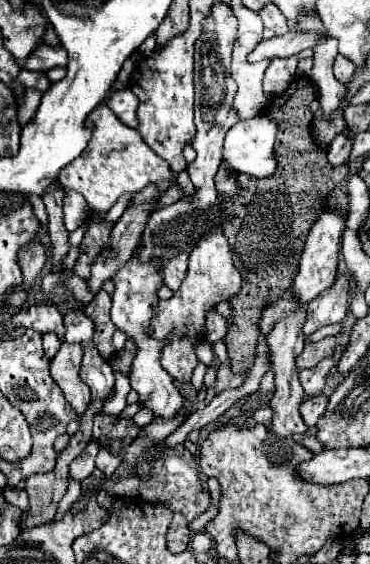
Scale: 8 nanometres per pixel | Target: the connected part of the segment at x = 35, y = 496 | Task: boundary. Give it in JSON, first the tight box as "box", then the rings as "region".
{"box":[20,400,102,530],"region":[[[92,400],[88,410],[78,418],[80,420],[80,432],[76,436],[70,438],[70,446],[64,448],[60,454],[58,454],[58,460],[56,460],[56,468],[52,472],[46,472],[46,474],[34,474],[26,480],[26,492],[28,492],[28,500],[30,500],[30,508],[22,514],[20,518],[20,528],[26,530],[26,528],[34,528],[34,526],[40,526],[40,524],[46,524],[54,518],[56,514],[56,508],[58,508],[58,502],[62,500],[62,496],[66,494],[66,486],[68,486],[68,468],[70,468],[70,462],[82,452],[82,448],[86,448],[88,440],[92,438],[92,422],[94,422],[94,412],[100,412],[102,408],[102,400]]]}

